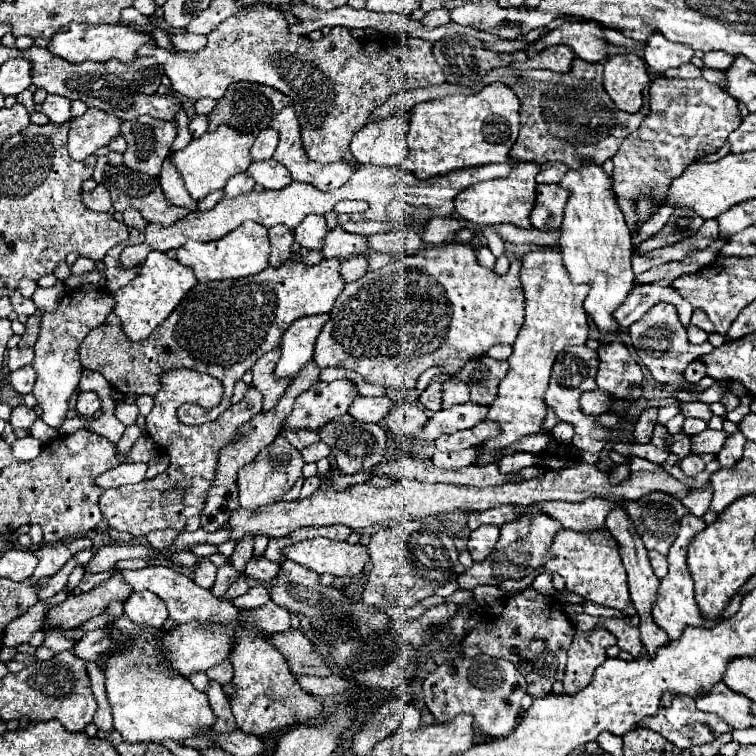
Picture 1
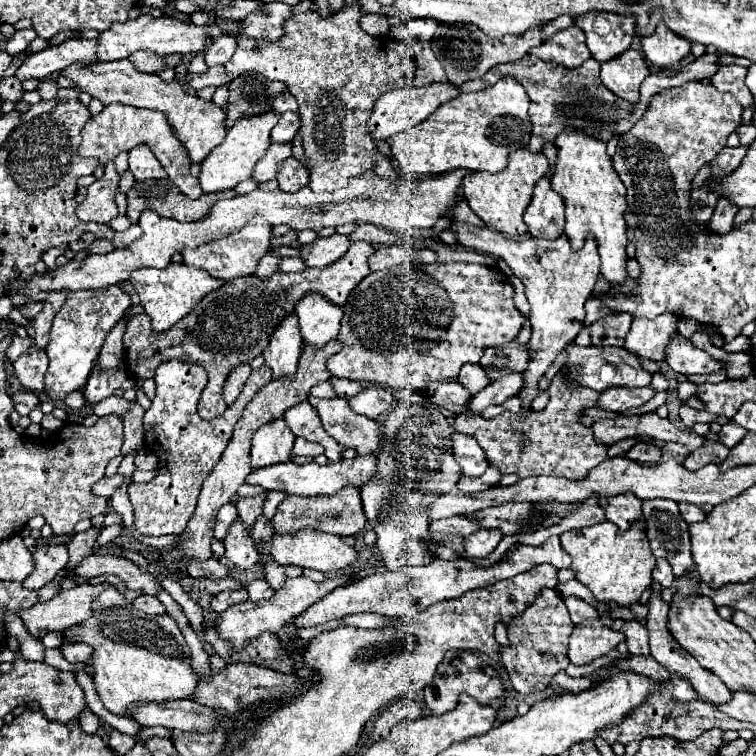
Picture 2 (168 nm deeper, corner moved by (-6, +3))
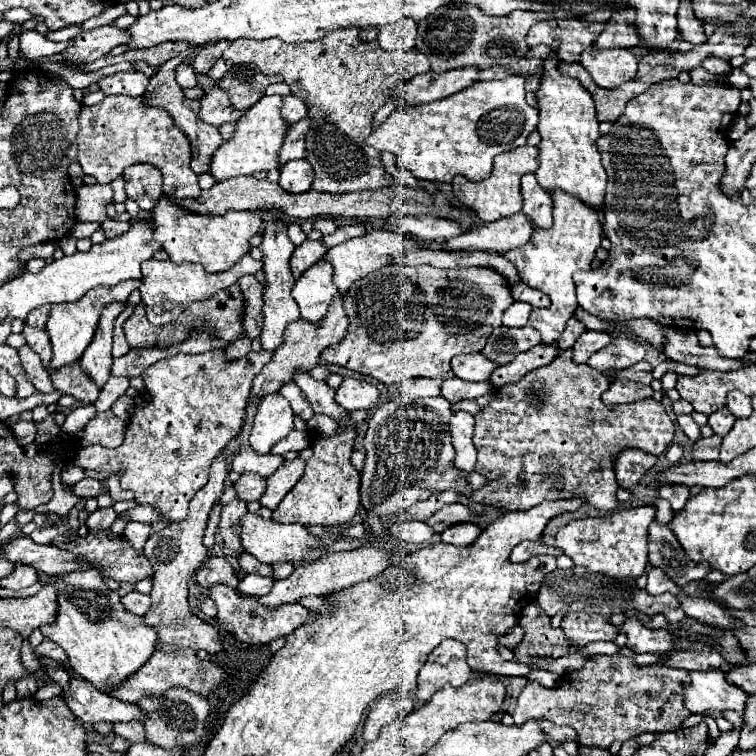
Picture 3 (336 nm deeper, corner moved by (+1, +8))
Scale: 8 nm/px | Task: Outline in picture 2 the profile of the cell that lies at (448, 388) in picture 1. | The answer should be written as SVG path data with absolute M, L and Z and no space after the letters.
M468 363L460 369L460 375L458 375L458 381L472 393L476 395L478 391L482 391L488 383L490 383L490 377L486 375L486 371L478 365L478 363Z

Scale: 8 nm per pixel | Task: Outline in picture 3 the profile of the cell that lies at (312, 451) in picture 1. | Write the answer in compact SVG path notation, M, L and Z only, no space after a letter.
M293 430L293 432L289 432L283 440L279 440L279 442L271 448L271 452L273 452L273 454L285 454L285 452L289 452L289 450L299 452L299 450L305 450L305 448L309 448L309 446L311 446L311 436L309 436L309 432L307 432L307 430Z

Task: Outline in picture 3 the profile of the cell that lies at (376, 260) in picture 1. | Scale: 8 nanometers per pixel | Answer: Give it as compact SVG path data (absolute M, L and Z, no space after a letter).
M517 212L517 216L485 224L483 228L471 230L471 234L463 234L446 242L448 250L495 250L503 252L515 246L525 244L531 238L533 226L525 218L525 214Z

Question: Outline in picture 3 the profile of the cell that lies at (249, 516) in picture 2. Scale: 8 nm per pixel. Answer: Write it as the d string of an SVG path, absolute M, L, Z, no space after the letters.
M243 474L233 486L235 486L239 500L257 502L257 500L261 500L261 496L265 492L265 478L257 476L257 474Z

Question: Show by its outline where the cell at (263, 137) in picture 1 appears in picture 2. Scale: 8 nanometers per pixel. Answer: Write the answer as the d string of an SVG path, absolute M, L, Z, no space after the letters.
M286 111L278 125L272 129L272 143L288 143L300 129L300 117L294 111Z

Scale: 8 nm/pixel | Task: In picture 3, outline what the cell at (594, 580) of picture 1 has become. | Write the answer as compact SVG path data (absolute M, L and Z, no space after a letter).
M637 506L623 508L607 516L571 520L563 528L559 528L555 536L555 546L561 548L575 566L583 566L589 572L603 574L611 580L623 578L639 578L647 566L647 528L655 516L653 506Z

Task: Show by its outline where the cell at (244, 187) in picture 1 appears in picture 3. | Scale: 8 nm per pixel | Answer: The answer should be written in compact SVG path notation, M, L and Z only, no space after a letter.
M303 118L301 122L293 124L289 128L289 132L285 134L285 140L283 140L283 146L281 146L281 152L279 152L279 160L281 160L281 166L289 160L297 160L297 158L305 158L305 132L309 128L309 118Z

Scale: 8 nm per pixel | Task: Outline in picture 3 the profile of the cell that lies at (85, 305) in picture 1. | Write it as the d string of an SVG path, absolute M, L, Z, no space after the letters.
M123 280L115 288L93 288L77 302L53 304L49 320L47 320L47 334L49 334L51 346L53 346L53 356L51 356L51 364L49 364L51 370L59 370L63 366L69 366L69 364L77 362L81 358L81 354L85 352L85 348L89 346L89 342L93 340L93 336L95 336L101 310L105 306L113 304L113 302L127 302L129 294L133 290L137 290L139 284L141 284L141 280Z

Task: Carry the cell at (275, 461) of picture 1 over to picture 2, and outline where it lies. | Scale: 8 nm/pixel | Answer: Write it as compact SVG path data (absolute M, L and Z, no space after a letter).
M278 417L276 421L262 425L252 437L252 453L250 453L252 469L288 461L292 457L290 455L292 445L294 433L286 425L284 417Z

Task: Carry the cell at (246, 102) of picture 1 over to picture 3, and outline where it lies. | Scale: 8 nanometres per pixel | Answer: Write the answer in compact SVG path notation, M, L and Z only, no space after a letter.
M235 64L227 70L227 74L217 82L217 86L229 92L229 100L233 108L247 110L255 102L259 102L265 94L265 88L271 82L283 82L281 76L265 76L253 64Z

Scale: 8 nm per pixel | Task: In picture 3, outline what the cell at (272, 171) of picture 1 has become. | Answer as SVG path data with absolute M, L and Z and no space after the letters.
M291 160L281 168L279 186L287 192L299 194L311 188L311 180L313 180L311 164L307 160Z

